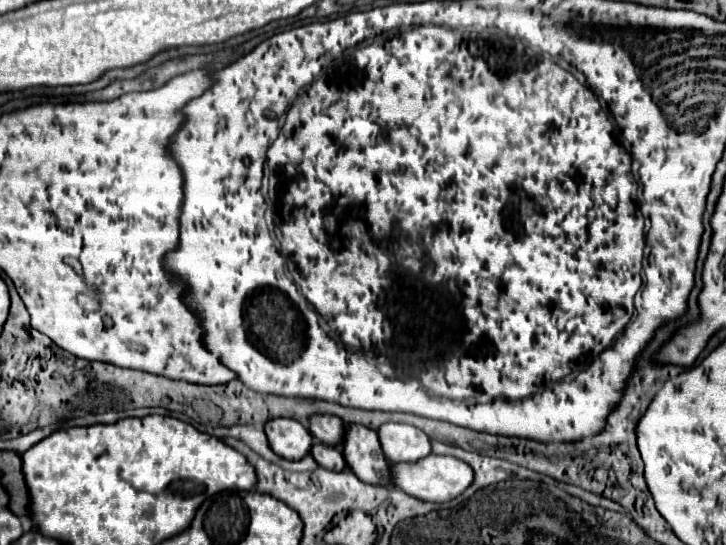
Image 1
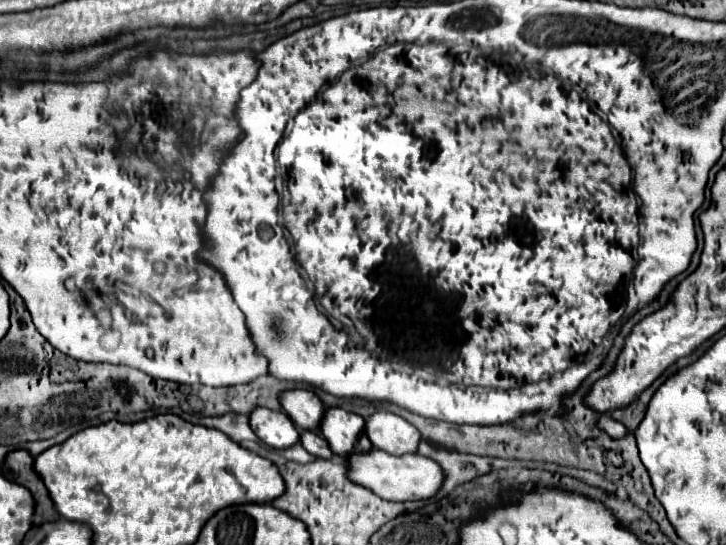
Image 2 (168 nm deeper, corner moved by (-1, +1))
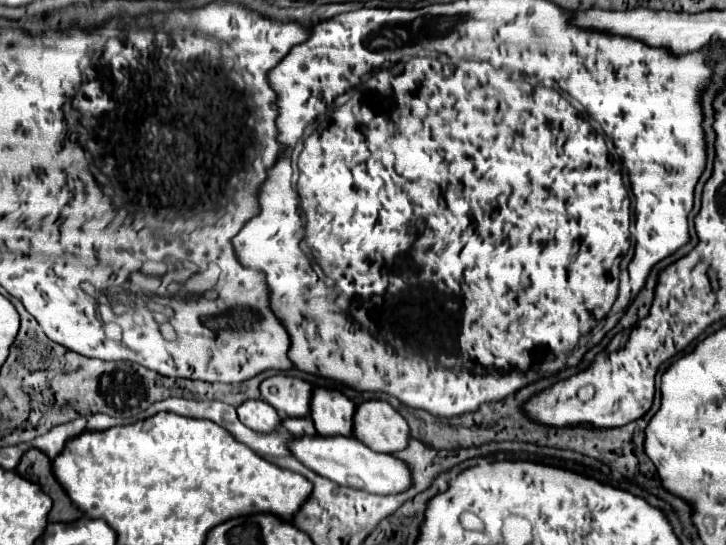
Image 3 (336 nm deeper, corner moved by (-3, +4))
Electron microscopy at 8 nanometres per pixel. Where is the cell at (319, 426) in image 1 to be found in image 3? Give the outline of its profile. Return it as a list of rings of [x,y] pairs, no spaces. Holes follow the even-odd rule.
[[[275,374],[261,382],[261,398],[283,418],[305,418],[311,412],[313,386],[307,380]]]

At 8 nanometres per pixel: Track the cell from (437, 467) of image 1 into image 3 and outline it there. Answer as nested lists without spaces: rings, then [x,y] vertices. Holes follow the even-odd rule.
[[[303,436],[293,440],[289,448],[293,456],[297,456],[307,468],[341,486],[351,486],[371,494],[401,494],[403,490],[409,490],[413,482],[411,468],[407,466],[407,462],[393,454],[373,452],[369,446],[363,446],[363,442],[353,436]]]

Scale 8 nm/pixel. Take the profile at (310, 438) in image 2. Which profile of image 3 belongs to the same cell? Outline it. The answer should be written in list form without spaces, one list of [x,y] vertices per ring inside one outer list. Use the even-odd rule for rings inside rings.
[[[287,418],[283,420],[283,428],[287,428],[293,436],[317,436],[315,424],[311,418]]]

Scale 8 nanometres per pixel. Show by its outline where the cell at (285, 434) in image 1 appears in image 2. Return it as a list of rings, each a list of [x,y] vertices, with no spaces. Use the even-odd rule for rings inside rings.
[[[257,407],[249,413],[249,425],[253,433],[273,449],[285,449],[299,441],[299,431],[283,411]]]

